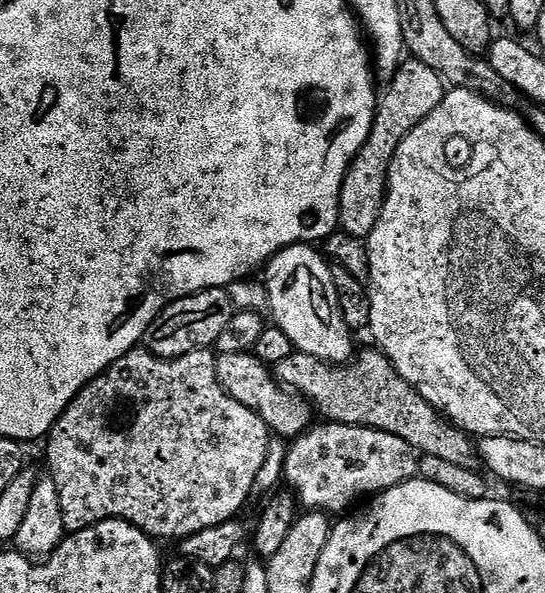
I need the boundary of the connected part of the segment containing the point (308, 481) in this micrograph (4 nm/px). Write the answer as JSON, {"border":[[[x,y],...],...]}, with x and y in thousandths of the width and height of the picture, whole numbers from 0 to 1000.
{"border":[[[580,713],[567,722],[563,730],[541,739],[530,749],[521,811],[560,860],[587,860],[600,868],[613,868],[613,865],[629,867],[644,860],[655,850],[651,845],[659,838],[681,840],[692,831],[703,831],[706,825],[758,809],[765,798],[767,766],[752,754],[752,747],[745,747],[745,740],[730,740],[730,734],[716,734],[708,727],[673,723],[655,717]]]}

